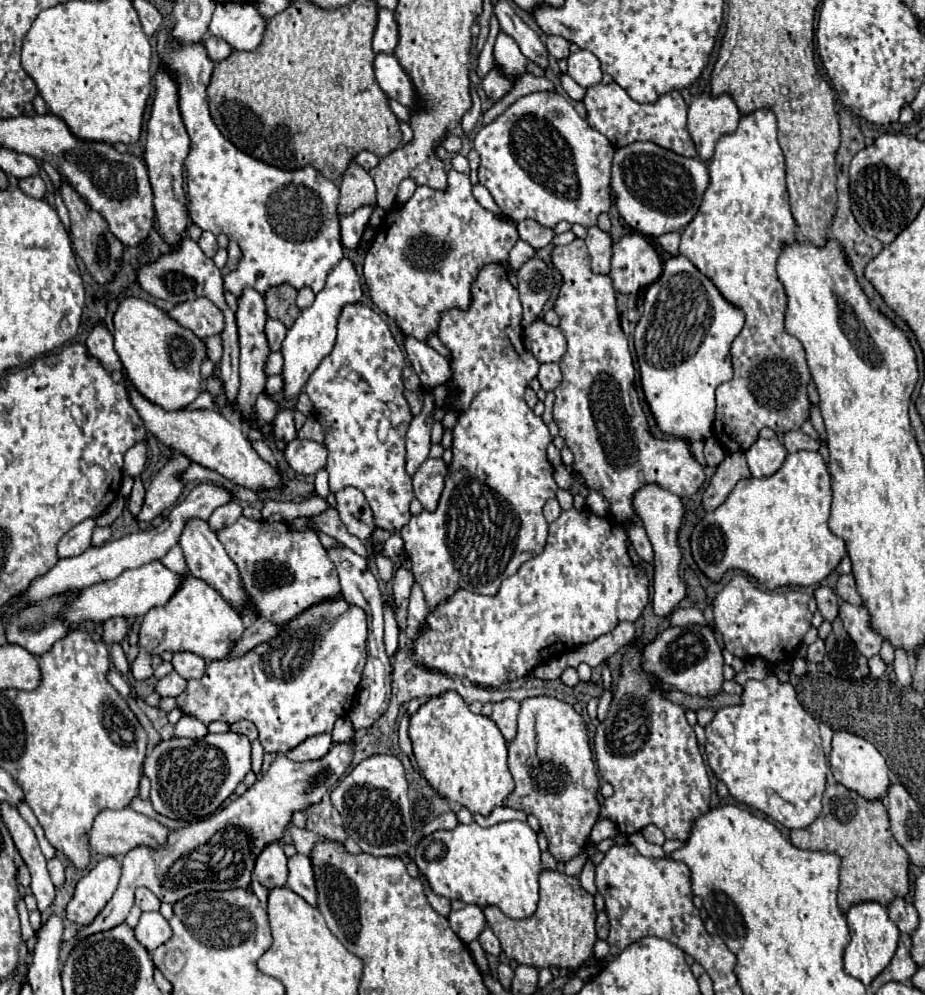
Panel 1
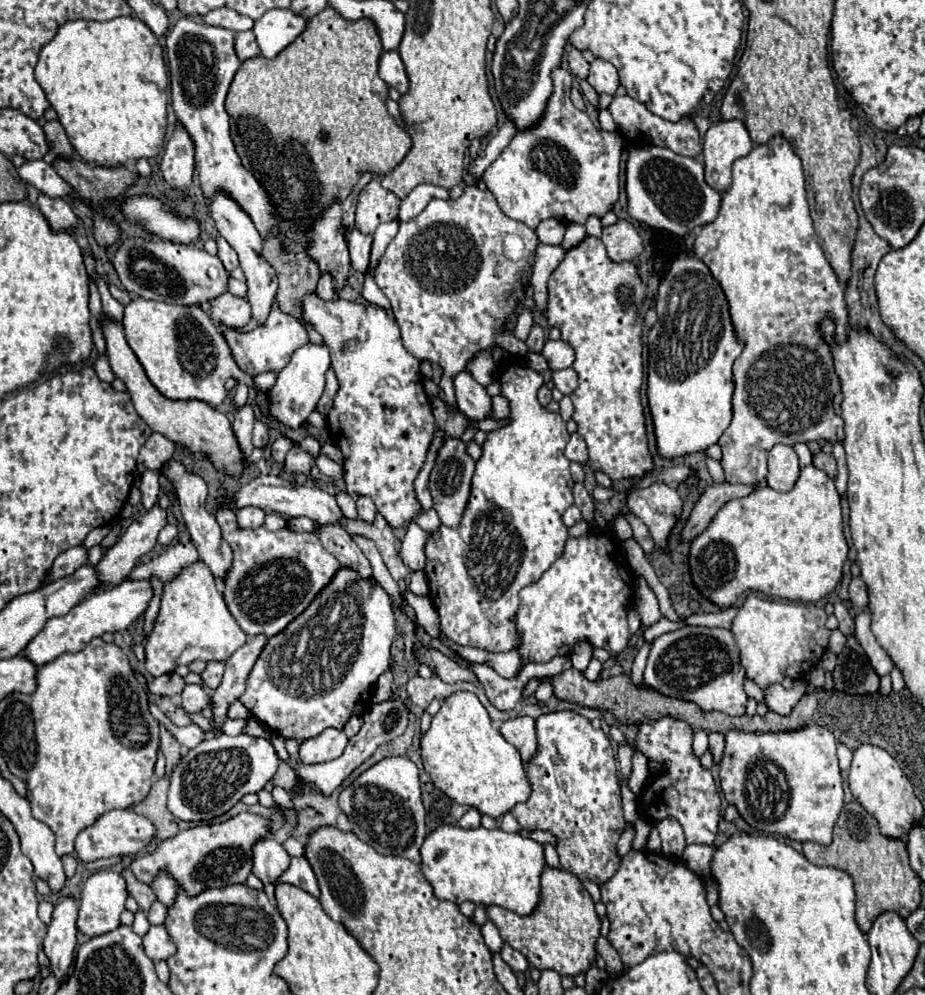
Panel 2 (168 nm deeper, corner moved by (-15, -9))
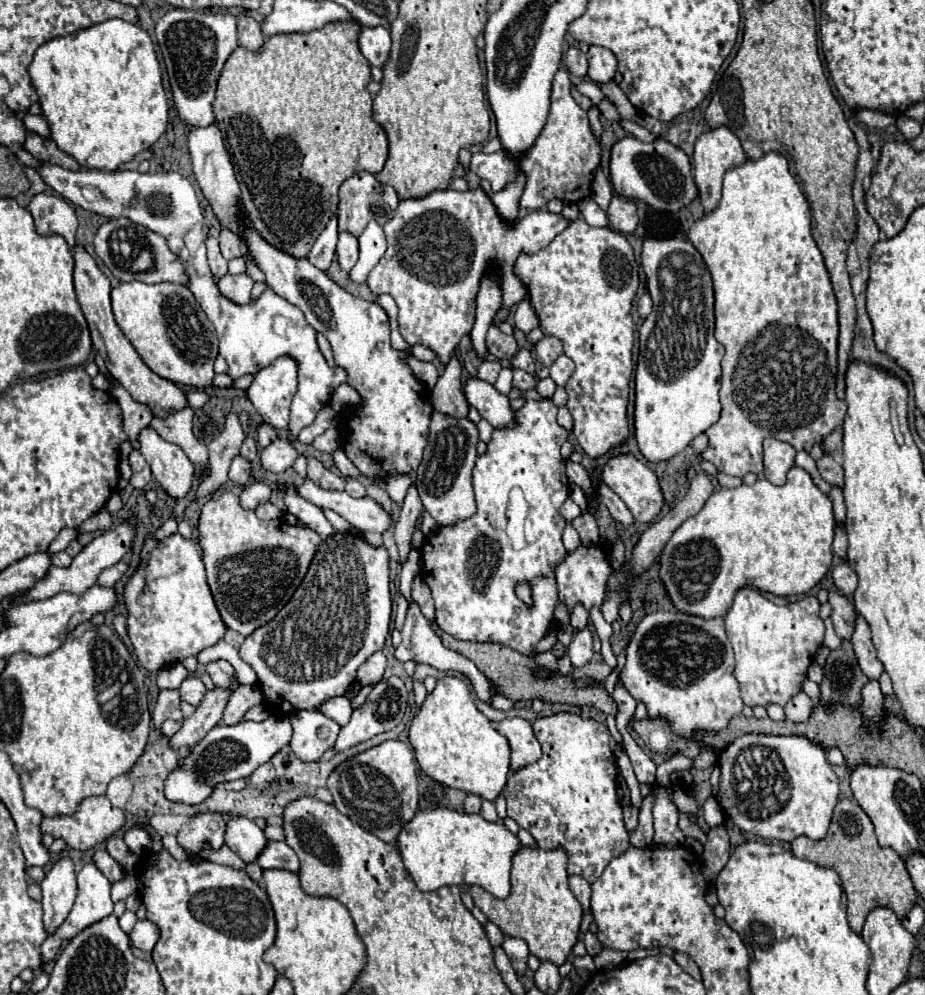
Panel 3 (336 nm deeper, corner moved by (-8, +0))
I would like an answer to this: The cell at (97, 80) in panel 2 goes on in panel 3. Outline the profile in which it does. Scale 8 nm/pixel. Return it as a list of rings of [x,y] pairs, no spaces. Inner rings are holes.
[[[108,19],[70,35],[42,43],[28,67],[32,85],[40,97],[42,115],[48,119],[56,145],[86,169],[116,171],[120,163],[152,147],[168,125],[168,105],[162,87],[160,65],[150,35],[136,23]]]

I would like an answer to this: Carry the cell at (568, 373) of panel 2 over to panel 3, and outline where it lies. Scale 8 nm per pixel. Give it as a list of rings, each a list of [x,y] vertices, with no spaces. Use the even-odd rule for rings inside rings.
[[[560,355],[560,357],[554,361],[554,365],[550,367],[550,377],[552,377],[554,383],[560,385],[560,387],[566,385],[566,381],[570,379],[572,373],[574,373],[574,363],[572,363],[572,359],[566,357],[566,355]]]

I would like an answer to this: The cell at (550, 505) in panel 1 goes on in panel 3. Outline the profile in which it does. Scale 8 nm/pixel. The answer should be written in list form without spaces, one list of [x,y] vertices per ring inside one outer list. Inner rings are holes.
[[[568,497],[568,499],[564,501],[560,513],[562,513],[562,517],[564,517],[566,521],[572,521],[572,519],[576,519],[576,517],[582,513],[582,509],[580,509],[580,507],[578,507],[578,505]]]

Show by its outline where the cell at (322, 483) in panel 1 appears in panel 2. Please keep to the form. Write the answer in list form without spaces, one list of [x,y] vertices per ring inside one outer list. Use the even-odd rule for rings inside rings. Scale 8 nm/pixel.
[[[319,454],[317,456],[317,468],[325,474],[325,476],[329,476],[329,478],[333,478],[333,480],[339,480],[341,476],[343,476],[343,468],[337,464],[337,462],[333,462],[331,458],[327,458],[327,456],[323,456],[323,454]]]

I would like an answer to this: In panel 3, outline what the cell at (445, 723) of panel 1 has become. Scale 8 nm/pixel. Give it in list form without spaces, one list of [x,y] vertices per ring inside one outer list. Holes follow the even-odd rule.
[[[438,679],[436,689],[426,697],[418,715],[412,719],[408,735],[420,769],[438,783],[488,801],[496,801],[504,791],[510,771],[508,739],[476,709],[470,689],[462,679]]]

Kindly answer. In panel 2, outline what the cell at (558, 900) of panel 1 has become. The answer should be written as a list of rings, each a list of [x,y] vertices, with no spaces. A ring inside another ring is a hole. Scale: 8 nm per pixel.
[[[545,866],[541,872],[539,904],[529,916],[519,916],[501,906],[487,906],[487,918],[497,926],[503,942],[523,952],[537,970],[555,970],[561,976],[577,976],[587,972],[595,958],[595,940],[599,938],[601,920],[595,914],[591,896],[579,878],[563,868]]]

